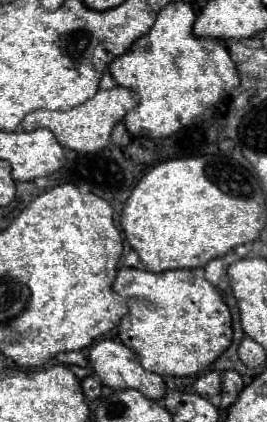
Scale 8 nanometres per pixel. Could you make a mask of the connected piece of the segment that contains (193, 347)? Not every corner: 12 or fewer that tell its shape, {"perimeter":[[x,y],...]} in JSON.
{"perimeter":[[121,268],[149,372],[195,376],[233,340],[202,268]]}

